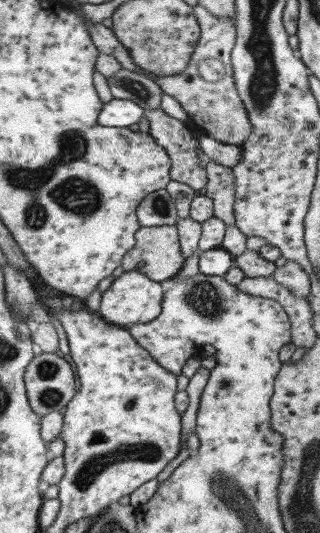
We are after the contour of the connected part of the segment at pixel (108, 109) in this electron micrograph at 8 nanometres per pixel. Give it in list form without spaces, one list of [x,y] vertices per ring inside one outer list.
[[[113,98],[105,106],[99,115],[100,125],[108,127],[130,127],[145,116],[142,109],[135,101],[129,99]]]

